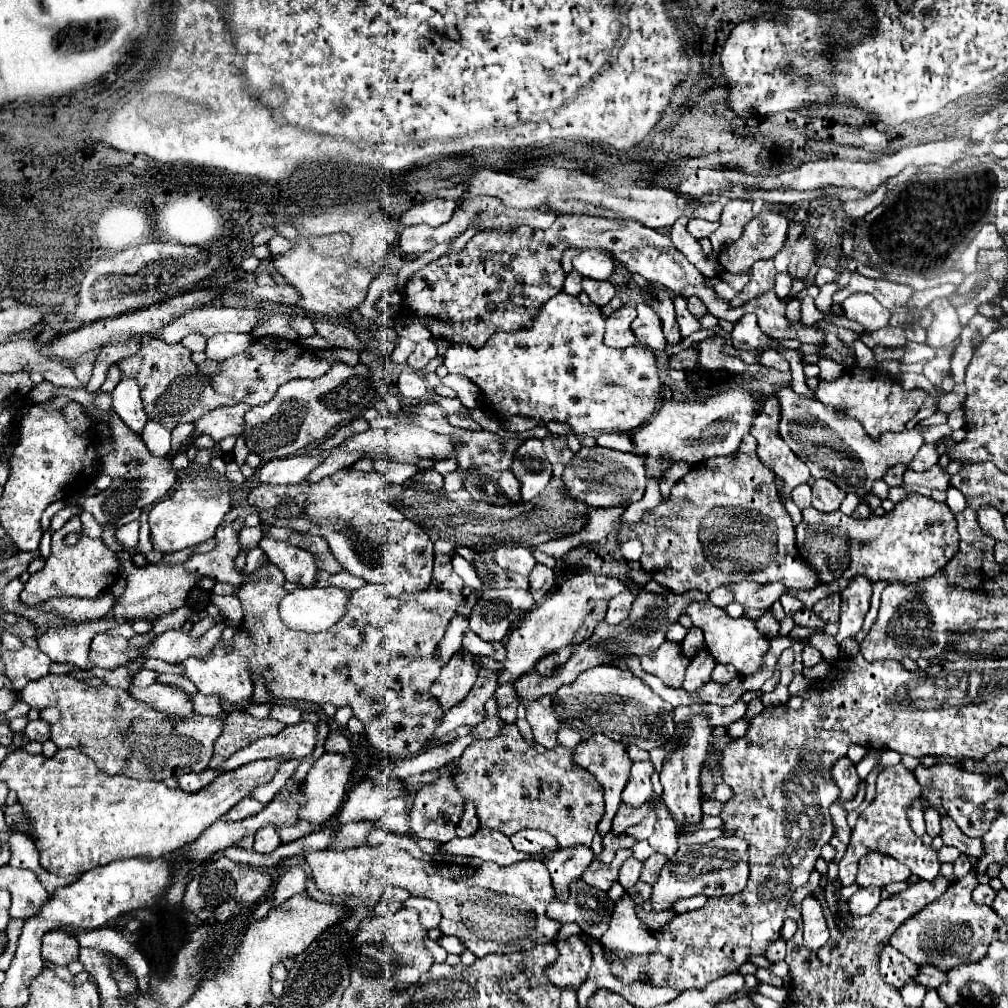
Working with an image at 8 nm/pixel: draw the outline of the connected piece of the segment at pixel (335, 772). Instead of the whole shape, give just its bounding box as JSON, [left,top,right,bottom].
[299,752,355,824]

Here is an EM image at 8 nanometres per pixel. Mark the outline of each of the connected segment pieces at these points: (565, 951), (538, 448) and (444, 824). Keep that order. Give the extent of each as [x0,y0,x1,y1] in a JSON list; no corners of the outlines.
[[547,936,591,990],[511,438,551,502],[411,766,465,842]]

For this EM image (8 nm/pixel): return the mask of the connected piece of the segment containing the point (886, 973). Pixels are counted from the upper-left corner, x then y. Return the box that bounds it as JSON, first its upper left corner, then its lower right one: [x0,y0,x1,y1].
[879,946,919,988]

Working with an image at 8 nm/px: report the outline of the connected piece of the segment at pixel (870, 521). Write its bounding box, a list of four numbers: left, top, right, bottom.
[795,494,959,584]

